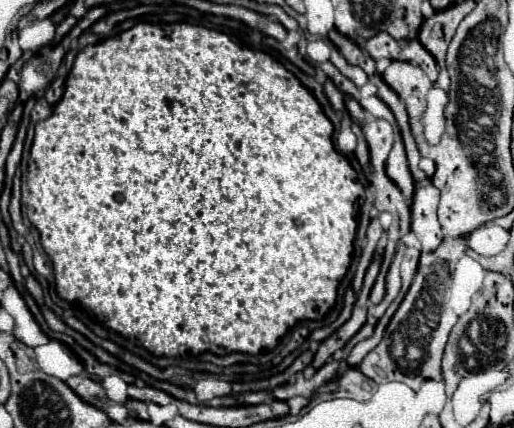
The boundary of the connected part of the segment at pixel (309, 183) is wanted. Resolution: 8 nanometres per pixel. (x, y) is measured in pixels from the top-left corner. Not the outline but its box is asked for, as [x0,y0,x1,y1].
[20,24,365,358]

